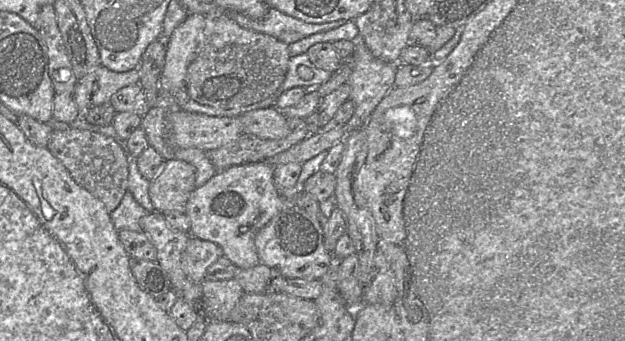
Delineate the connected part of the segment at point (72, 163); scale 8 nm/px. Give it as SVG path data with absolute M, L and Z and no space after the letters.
M88 129L53 130L46 148L80 186L105 205L109 213L117 208L128 188L129 167L122 148L113 138Z

